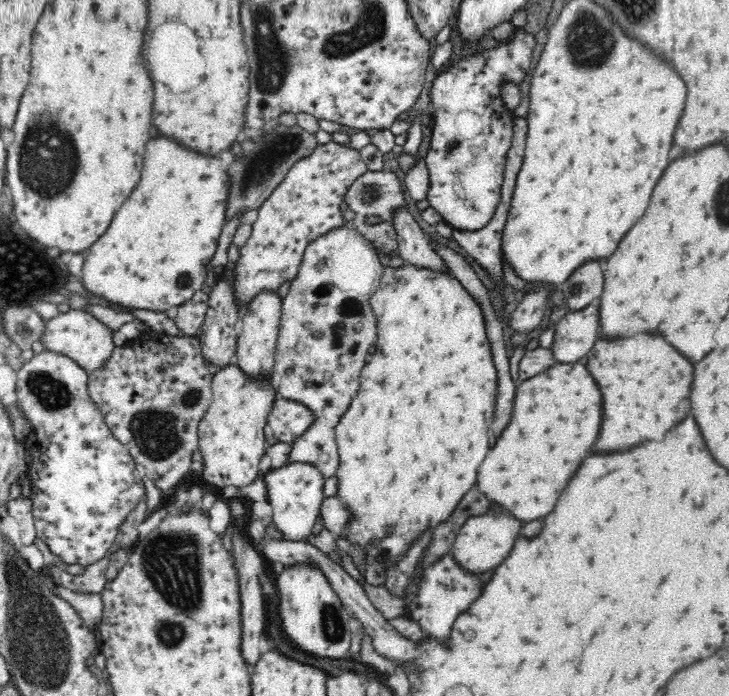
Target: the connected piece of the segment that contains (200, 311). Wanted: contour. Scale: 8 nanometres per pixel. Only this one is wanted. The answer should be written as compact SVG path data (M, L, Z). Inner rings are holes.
M203 289L196 291L189 301L178 307L175 323L181 336L196 337L201 332L201 326L207 313L208 300L209 295Z

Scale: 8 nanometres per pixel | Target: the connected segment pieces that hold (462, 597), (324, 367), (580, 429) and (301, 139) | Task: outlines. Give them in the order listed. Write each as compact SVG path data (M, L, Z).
M451 551L446 552L442 560L432 562L420 573L418 594L410 600L407 616L420 626L425 638L448 642L452 636L452 626L454 626L456 616L460 612L466 612L466 609L476 600L476 596L482 592L483 588L480 584L482 582L478 576L460 568L460 565L453 559Z
M345 225L342 226L342 228L334 228L334 230L330 230L328 234L324 234L324 236L316 238L316 240L312 240L312 242L306 247L306 250L303 254L302 263L299 267L298 275L296 275L294 280L291 280L289 291L282 299L282 312L279 322L275 364L274 368L272 368L271 381L275 390L282 394L282 398L301 402L306 407L308 407L310 411L312 411L315 419L314 422L310 424L310 426L299 436L299 438L291 443L287 464L292 464L292 462L303 462L304 464L311 464L312 466L315 466L325 476L325 478L335 476L336 474L338 465L340 464L340 459L337 449L337 442L335 439L335 428L340 418L342 418L342 415L348 411L348 408L350 407L350 400L356 396L356 392L359 390L358 382L360 378L360 372L362 372L362 366L366 364L366 356L368 356L368 350L370 350L370 346L376 342L377 320L369 300L372 296L372 293L376 292L376 289L380 284L380 277L382 274L384 274L384 268L385 266L382 266L382 262L380 262L378 250L372 246L372 242L366 240L364 236L362 236L351 225Z
M554 363L546 372L524 380L516 390L508 428L478 468L480 492L518 520L546 516L596 442L600 422L600 390L582 364Z
M281 122L275 126L274 132L270 130L270 134L266 136L258 137L256 140L241 139L242 154L228 166L230 186L225 220L232 220L232 216L240 212L258 210L262 207L273 190L284 180L290 168L312 154L318 146L316 136L308 133L300 125L284 126Z

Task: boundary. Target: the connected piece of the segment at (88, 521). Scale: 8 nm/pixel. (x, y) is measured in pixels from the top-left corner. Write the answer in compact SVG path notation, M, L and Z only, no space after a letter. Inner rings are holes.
M37 348L36 354L17 371L16 383L18 406L20 407L20 411L22 411L22 415L26 417L27 423L32 426L30 434L27 436L28 441L23 442L23 445L31 452L32 456L32 459L29 460L26 474L33 490L33 515L37 537L41 538L48 545L51 552L57 555L65 564L80 564L80 566L84 566L85 568L106 556L108 550L112 548L116 536L118 536L120 524L126 520L128 514L136 508L138 502L140 502L146 494L146 488L144 487L144 482L141 477L141 469L138 467L137 462L130 456L130 453L126 451L124 445L114 437L112 431L110 431L110 428L106 425L102 413L100 413L96 407L96 403L90 398L87 391L88 379L89 374L75 360L63 354L58 354L57 352Z

